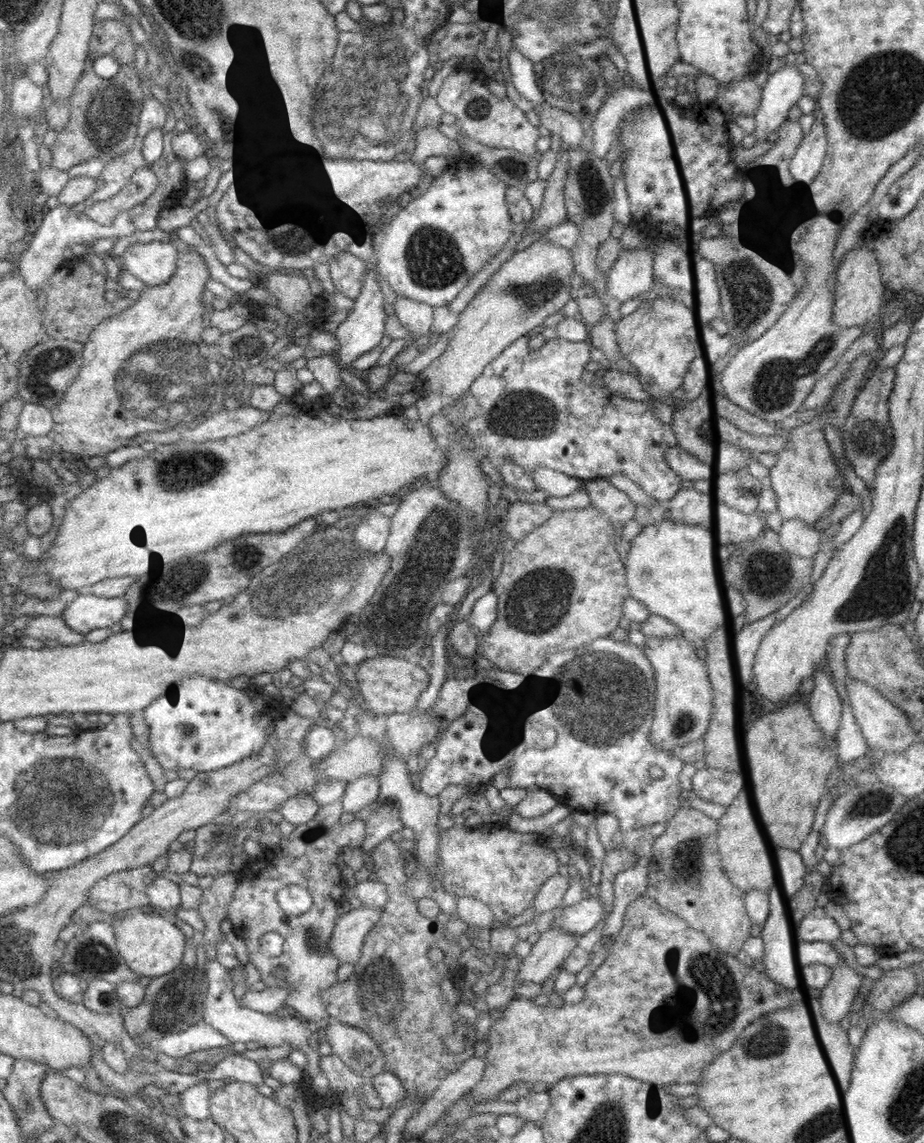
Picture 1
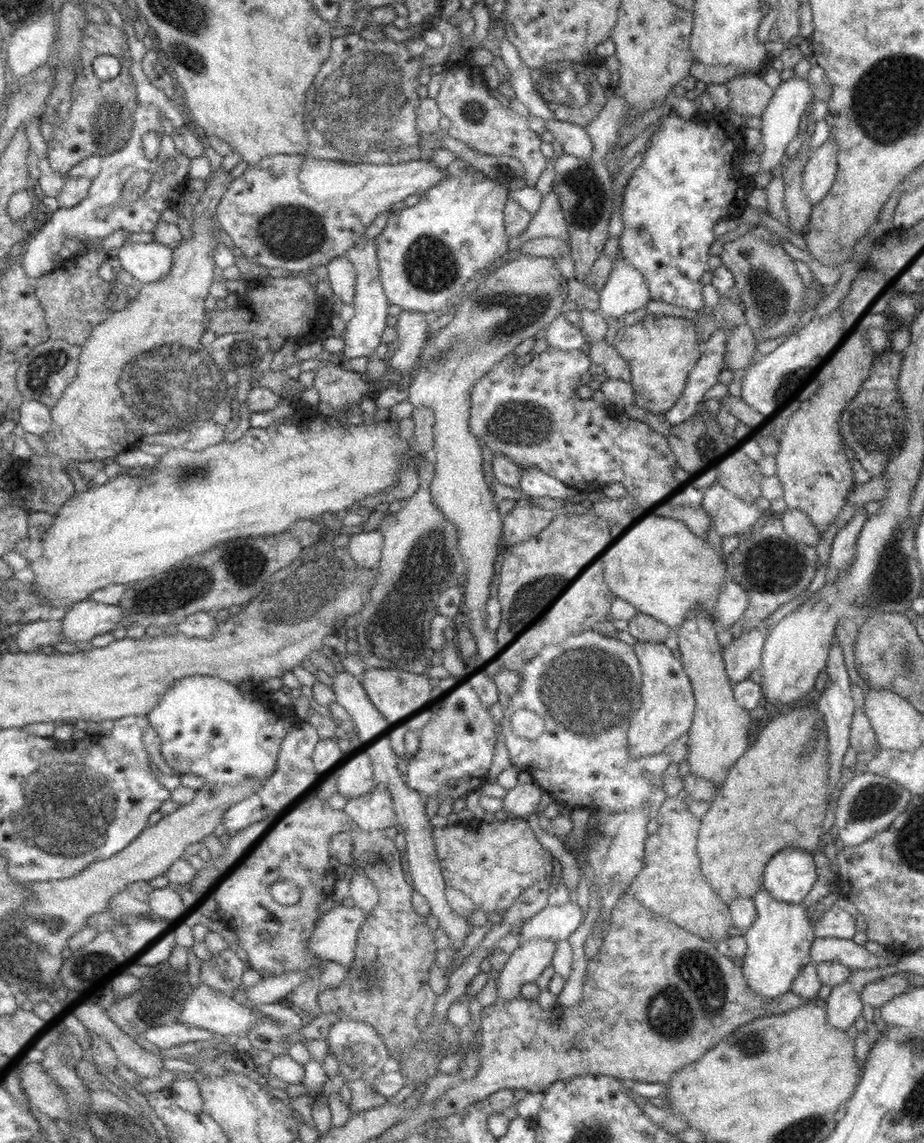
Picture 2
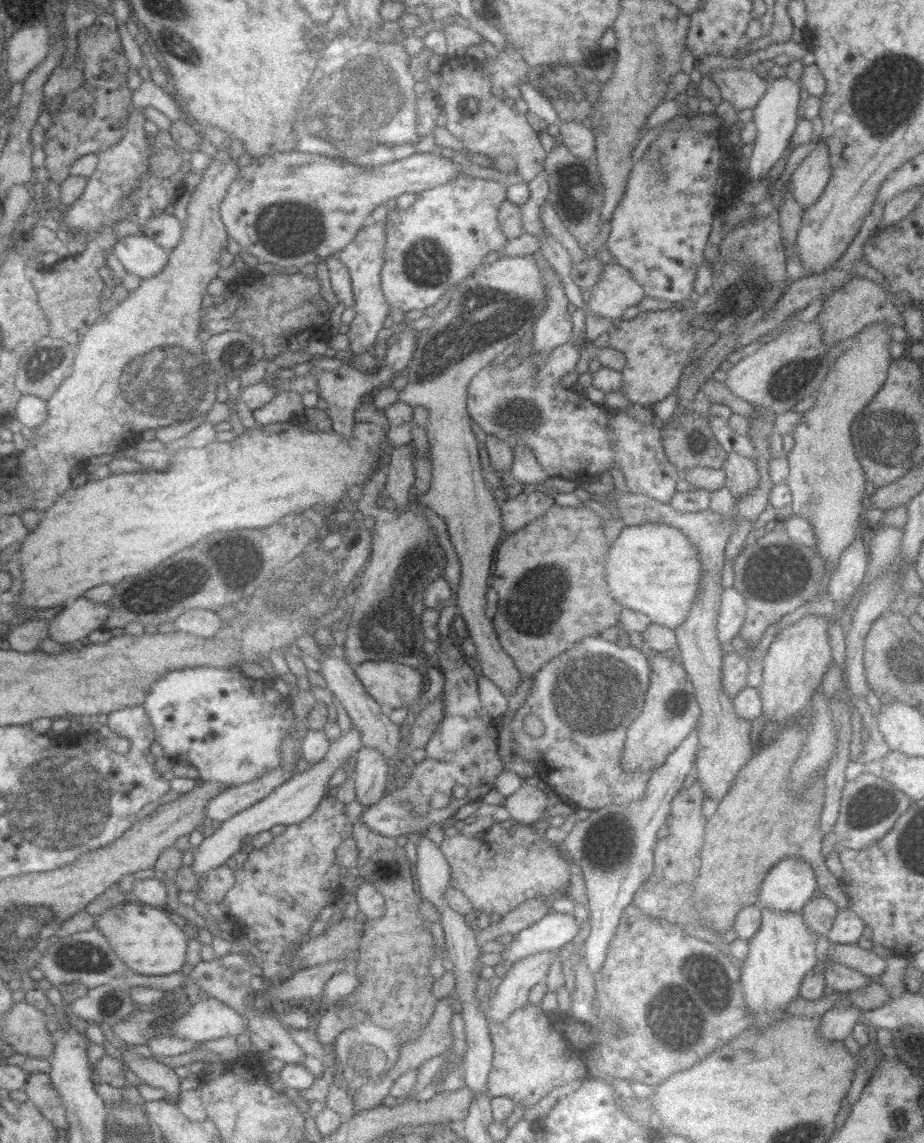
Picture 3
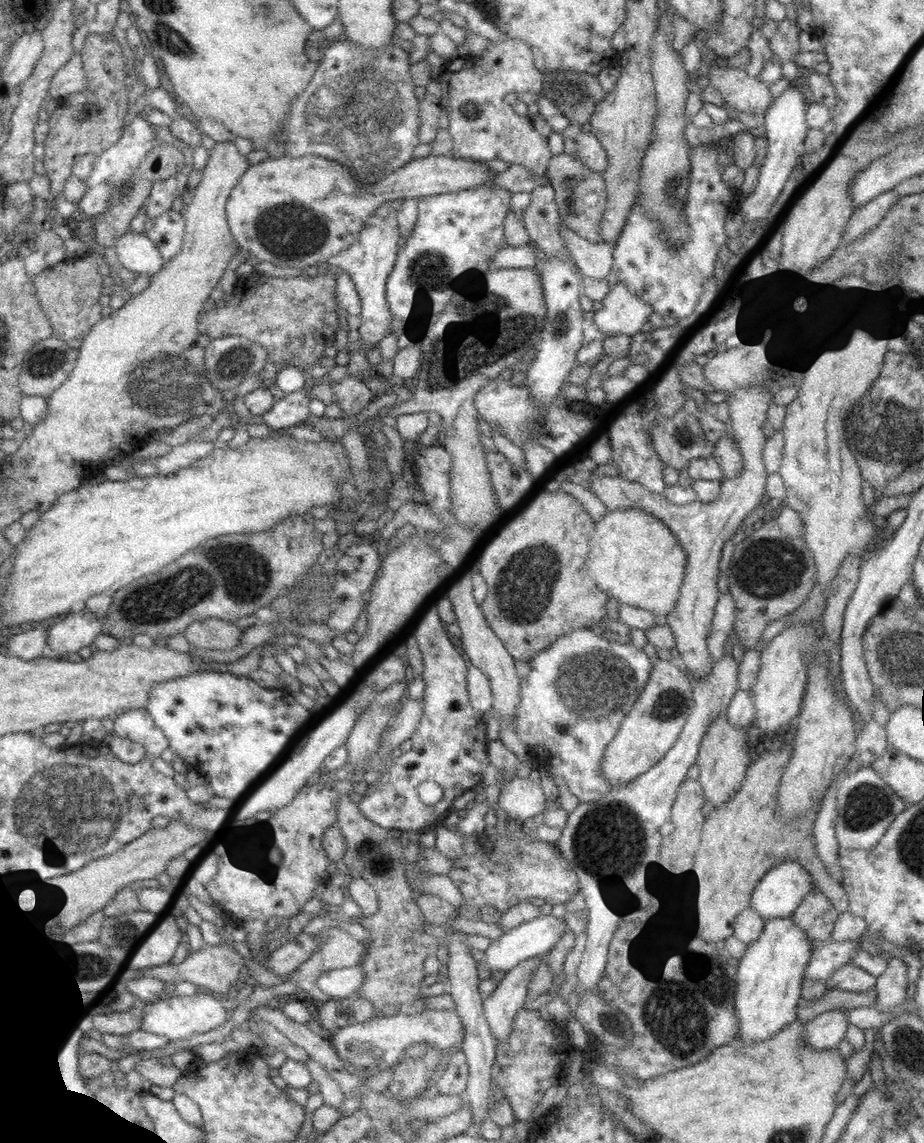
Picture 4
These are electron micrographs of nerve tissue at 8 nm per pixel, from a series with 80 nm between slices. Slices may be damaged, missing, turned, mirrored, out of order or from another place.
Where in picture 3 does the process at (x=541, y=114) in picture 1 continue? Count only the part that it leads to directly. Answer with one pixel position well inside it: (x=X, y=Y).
(x=578, y=139)

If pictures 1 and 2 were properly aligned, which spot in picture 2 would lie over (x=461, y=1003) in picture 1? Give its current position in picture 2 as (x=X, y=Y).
(x=453, y=1000)

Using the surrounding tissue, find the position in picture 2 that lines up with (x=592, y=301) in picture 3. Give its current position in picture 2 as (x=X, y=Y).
(x=598, y=308)

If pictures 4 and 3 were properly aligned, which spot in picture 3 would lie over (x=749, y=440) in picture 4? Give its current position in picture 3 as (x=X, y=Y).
(x=759, y=449)

